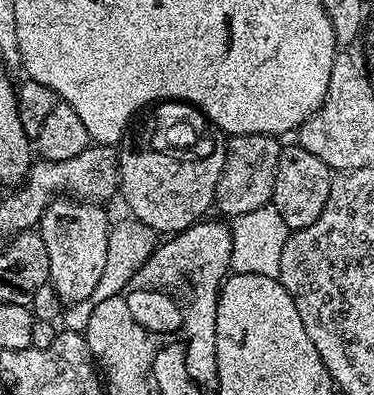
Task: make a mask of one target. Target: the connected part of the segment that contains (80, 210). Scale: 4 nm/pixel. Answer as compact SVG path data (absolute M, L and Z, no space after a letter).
M57 197L44 208L38 230L46 245L48 283L57 291L57 295L64 305L71 305L90 297L90 293L94 293L98 281L102 278L102 268L106 265L106 249L108 248L108 232L110 230L110 218L108 219L104 209L103 206L93 205L83 199L71 197Z

